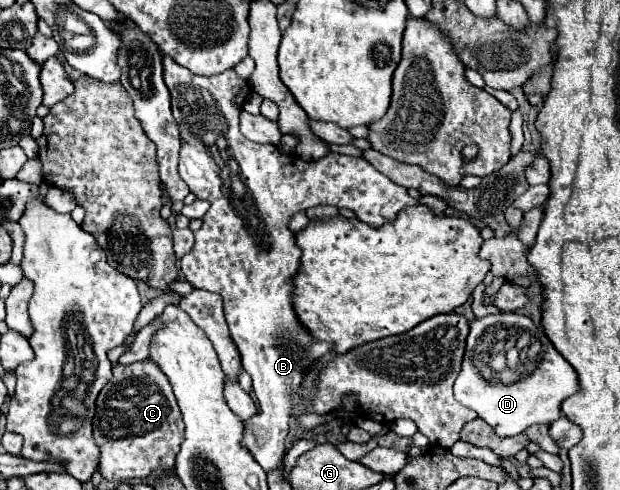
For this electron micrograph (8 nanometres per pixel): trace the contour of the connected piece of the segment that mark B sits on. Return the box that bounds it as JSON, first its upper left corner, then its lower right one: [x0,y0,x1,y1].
[162,56,418,474]

